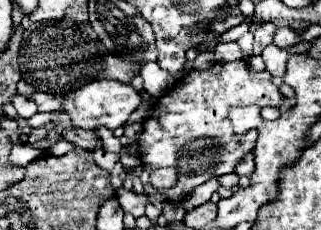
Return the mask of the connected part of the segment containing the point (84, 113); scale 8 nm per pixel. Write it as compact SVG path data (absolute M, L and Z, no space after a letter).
M93 81L77 91L71 91L65 97L67 103L63 103L63 109L71 115L71 121L75 127L81 129L95 129L99 125L105 125L107 129L115 131L117 127L125 125L129 115L141 105L141 95L131 85L123 85L119 81Z

